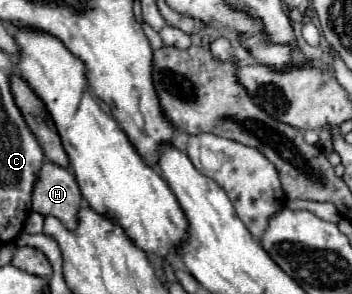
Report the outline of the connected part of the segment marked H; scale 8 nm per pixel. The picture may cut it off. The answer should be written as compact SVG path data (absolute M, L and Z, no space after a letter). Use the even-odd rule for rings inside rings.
M44 163L34 185L32 209L44 217L52 215L60 219L68 231L74 231L78 227L80 207L82 195L72 171L54 163Z

